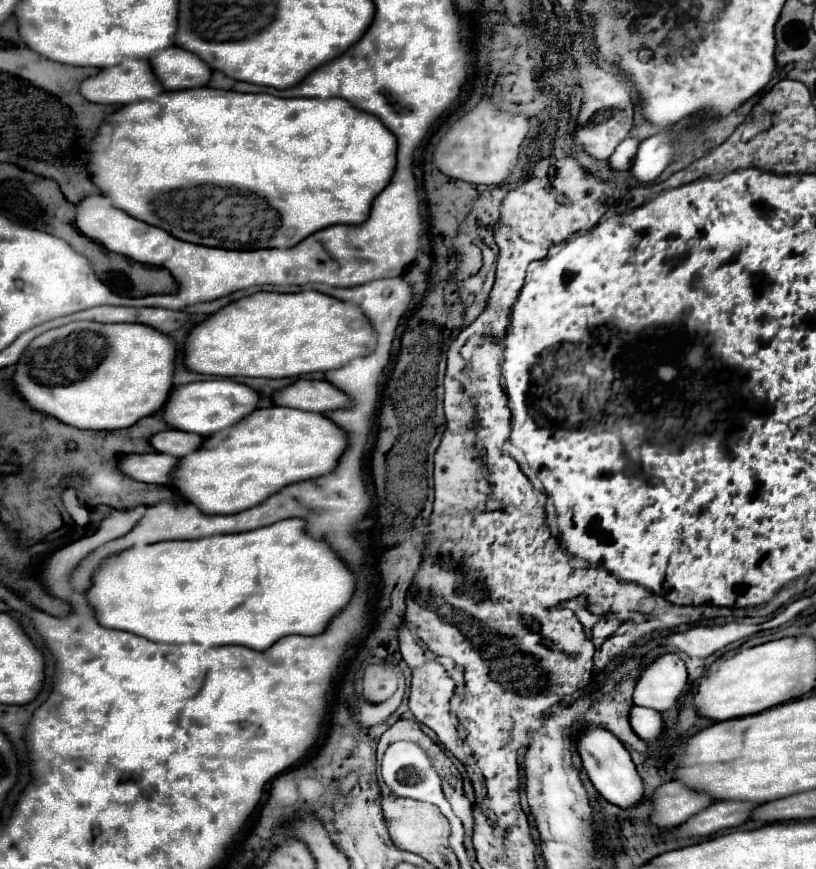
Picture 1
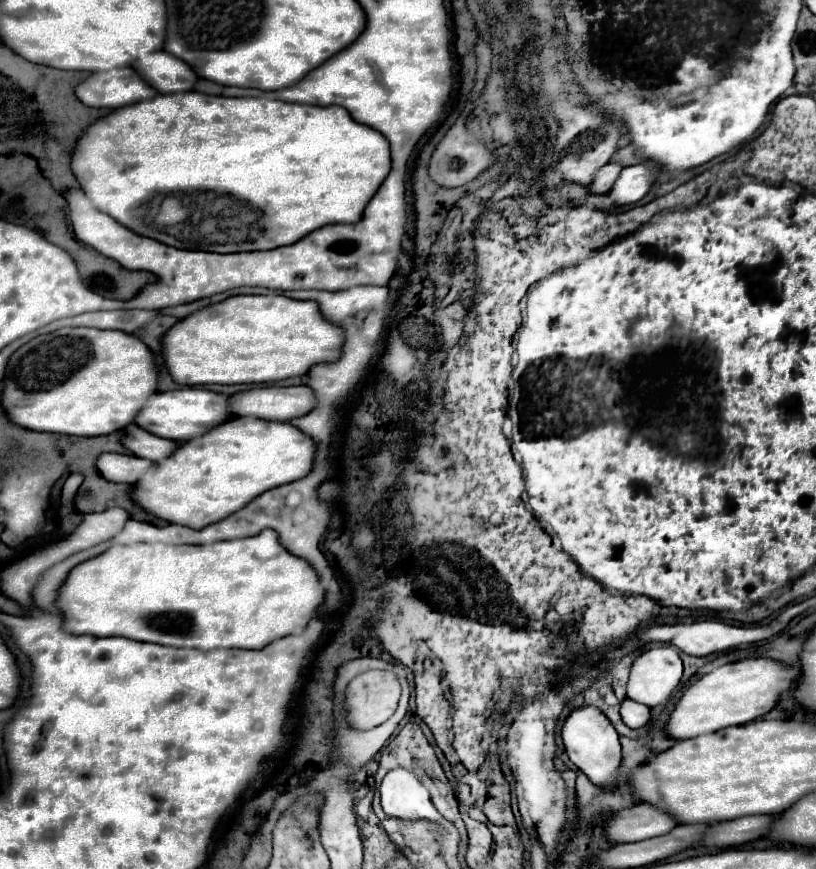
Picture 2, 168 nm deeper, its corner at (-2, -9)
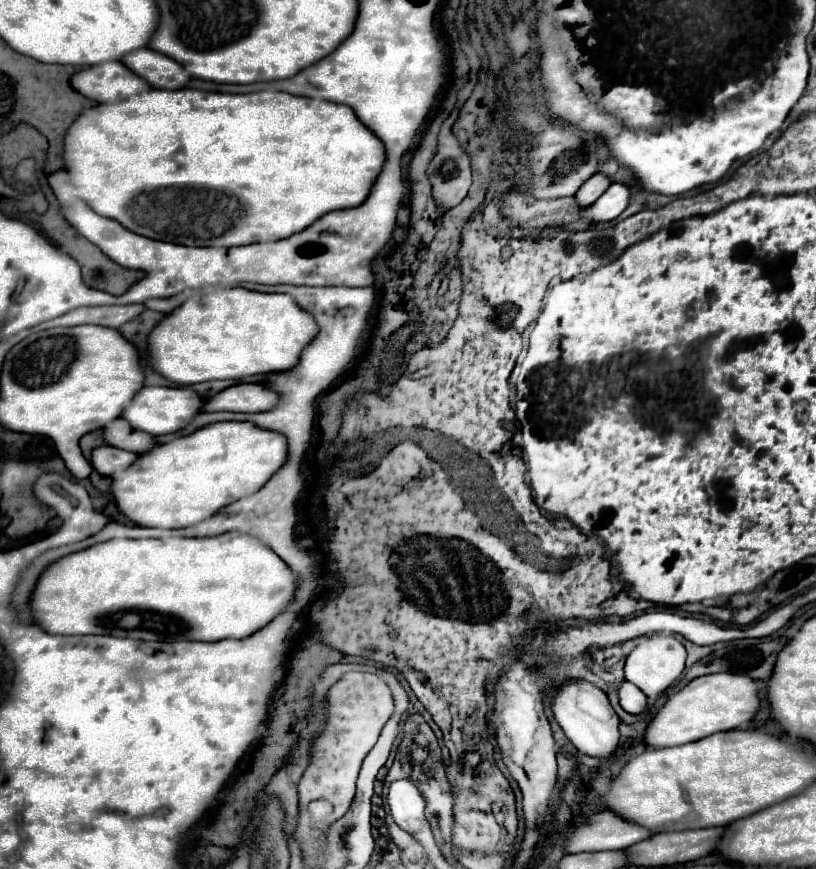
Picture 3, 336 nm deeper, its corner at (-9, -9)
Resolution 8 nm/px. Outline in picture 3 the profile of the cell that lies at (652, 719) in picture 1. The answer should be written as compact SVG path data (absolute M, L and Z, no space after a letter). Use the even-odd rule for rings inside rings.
M630 681L622 683L622 687L618 689L618 699L620 699L620 705L632 715L638 715L646 707L646 695Z

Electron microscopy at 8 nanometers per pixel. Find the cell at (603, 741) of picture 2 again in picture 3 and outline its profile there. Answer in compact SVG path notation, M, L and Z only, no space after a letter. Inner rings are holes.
M582 679L564 681L552 697L552 713L558 725L564 729L566 737L576 745L580 753L586 753L590 757L610 757L616 751L620 741L620 719L610 707L608 697L592 683L586 683Z

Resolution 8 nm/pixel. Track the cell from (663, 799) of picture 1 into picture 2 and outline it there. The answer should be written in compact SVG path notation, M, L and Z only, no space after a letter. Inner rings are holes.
M637 803L631 809L615 813L607 823L607 839L615 843L635 843L665 835L679 823L663 809L651 803Z

